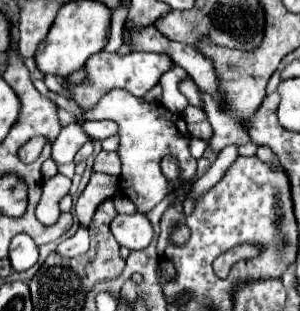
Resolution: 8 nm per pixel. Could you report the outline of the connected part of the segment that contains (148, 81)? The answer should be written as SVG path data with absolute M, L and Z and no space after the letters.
M98 52L94 56L90 56L84 64L84 70L86 70L86 82L80 82L78 86L70 84L68 78L62 78L62 86L70 92L70 98L82 108L82 110L92 110L100 98L104 94L108 94L110 90L114 88L122 88L122 90L128 90L130 94L134 96L144 96L152 86L158 84L160 76L170 70L170 64L172 60L166 56L166 54L156 54L156 52L130 52L126 56L120 56L120 54L112 54L112 52Z

